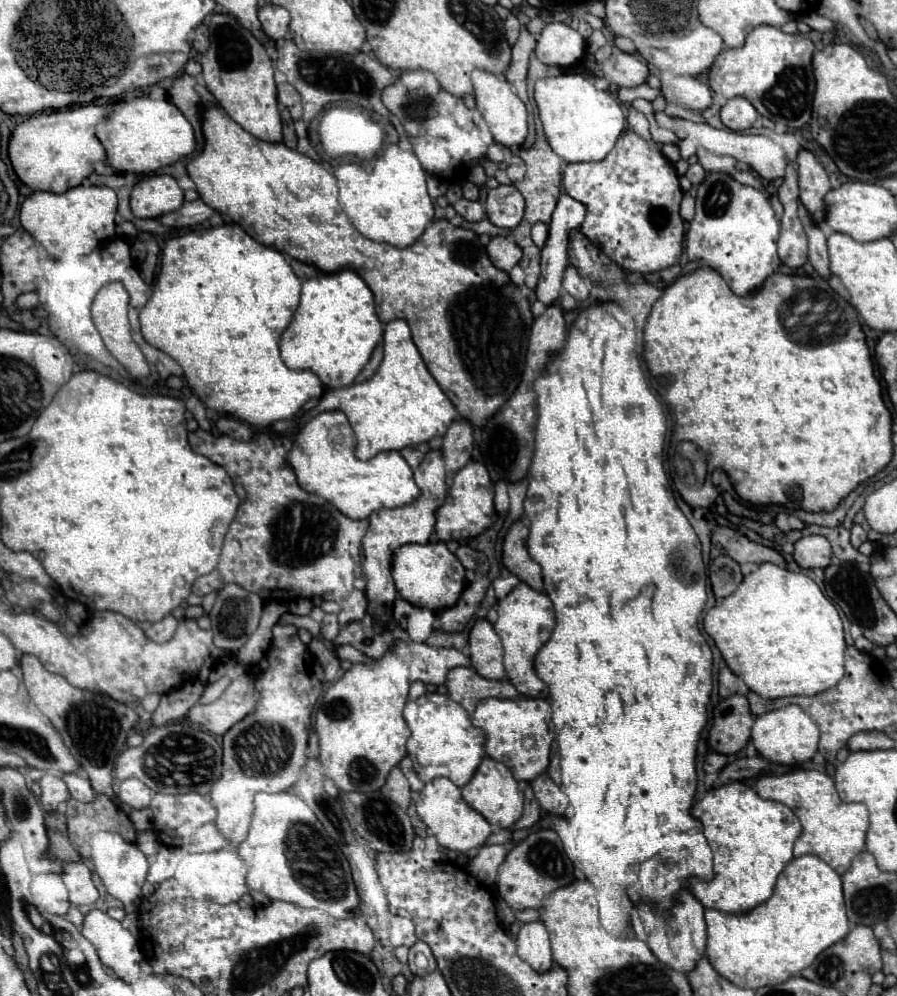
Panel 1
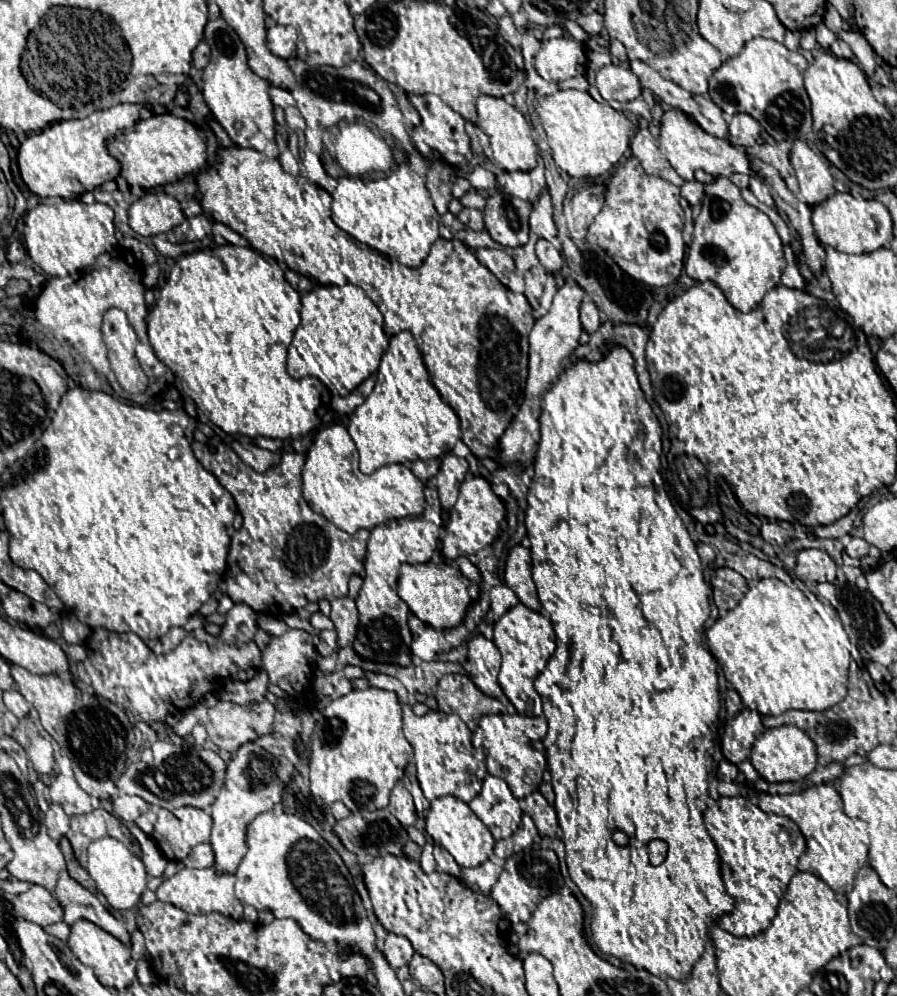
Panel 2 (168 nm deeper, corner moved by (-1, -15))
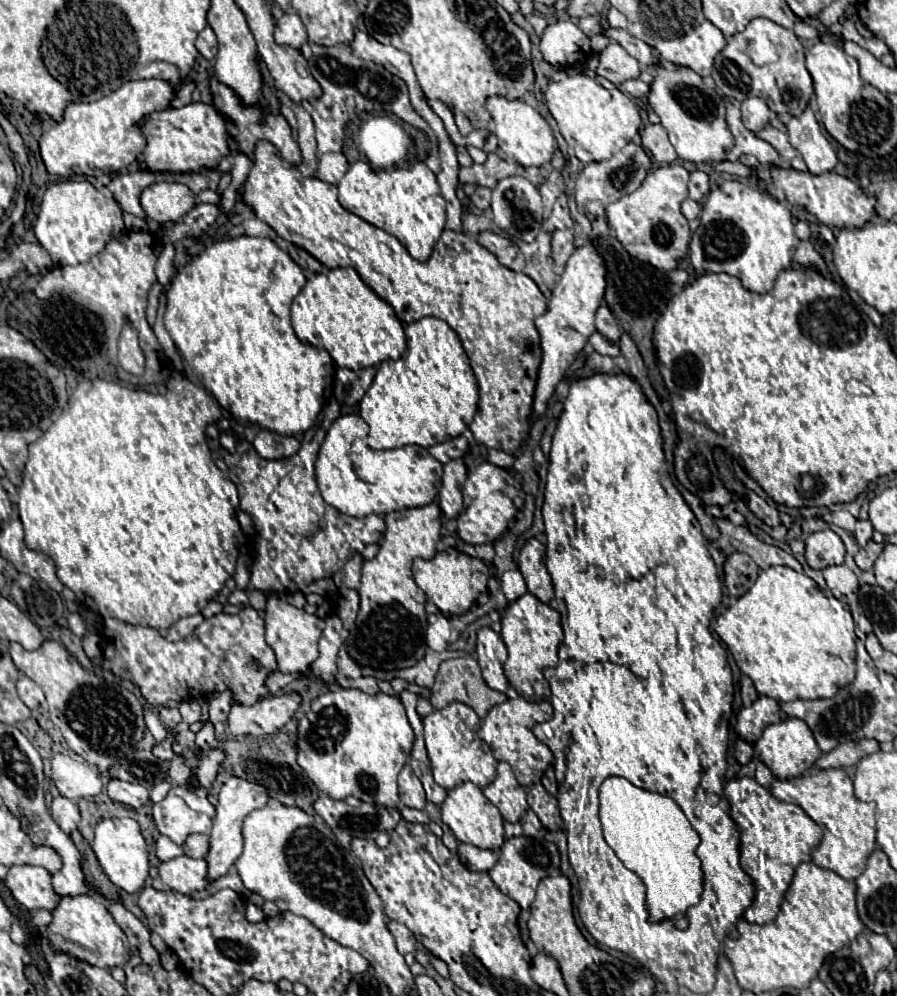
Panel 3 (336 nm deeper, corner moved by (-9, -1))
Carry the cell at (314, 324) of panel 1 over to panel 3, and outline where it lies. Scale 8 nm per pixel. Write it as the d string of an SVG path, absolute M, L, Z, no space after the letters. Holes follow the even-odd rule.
M324 268L322 272L310 276L310 280L292 304L292 326L302 344L326 350L336 366L350 368L354 372L368 366L378 366L384 360L398 360L406 350L404 328L402 322L396 318L394 308L386 300L382 300L370 286L366 286L354 268Z

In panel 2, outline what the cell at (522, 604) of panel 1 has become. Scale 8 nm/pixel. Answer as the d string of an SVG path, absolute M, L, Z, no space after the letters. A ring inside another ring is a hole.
M516 604L514 608L510 608L494 624L494 644L502 654L498 684L502 686L504 696L514 704L514 708L520 714L534 714L534 716L542 714L542 702L540 702L540 696L534 692L532 682L540 672L544 672L548 660L552 658L554 648L556 648L554 640L556 640L556 636L550 626L550 620L544 614L534 612L522 604Z

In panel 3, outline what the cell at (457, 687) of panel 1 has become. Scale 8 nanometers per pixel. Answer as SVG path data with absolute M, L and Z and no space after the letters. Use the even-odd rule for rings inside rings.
M462 656L462 658L444 660L444 662L440 664L440 670L438 670L438 674L436 674L436 682L434 682L434 686L432 686L430 702L432 702L434 708L444 708L444 706L448 706L452 700L468 704L470 708L474 708L474 712L476 712L480 718L484 718L486 712L488 712L492 706L496 706L496 704L500 704L500 702L506 700L506 694L502 694L502 692L498 692L498 690L492 690L492 688L484 682L482 672L480 672L480 666L478 666L478 662L476 662L472 656Z

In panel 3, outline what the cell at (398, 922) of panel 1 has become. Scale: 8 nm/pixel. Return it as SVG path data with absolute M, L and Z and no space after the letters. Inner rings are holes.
M388 922L388 928L396 940L396 948L400 954L408 954L408 952L416 952L418 950L418 940L414 938L414 934L402 924L402 922Z

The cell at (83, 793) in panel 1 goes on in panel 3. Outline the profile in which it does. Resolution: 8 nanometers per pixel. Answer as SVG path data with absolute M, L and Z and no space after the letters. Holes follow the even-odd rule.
M66 754L52 758L52 780L60 794L70 800L98 796L102 790L100 774L86 762L78 762Z

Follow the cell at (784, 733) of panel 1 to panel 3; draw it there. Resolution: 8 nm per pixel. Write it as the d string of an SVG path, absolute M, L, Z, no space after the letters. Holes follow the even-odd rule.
M784 718L776 724L766 726L762 736L756 740L754 748L760 756L760 760L772 770L772 774L776 778L794 778L794 776L804 774L822 754L822 750L818 748L814 736L812 736L812 730L800 718Z

